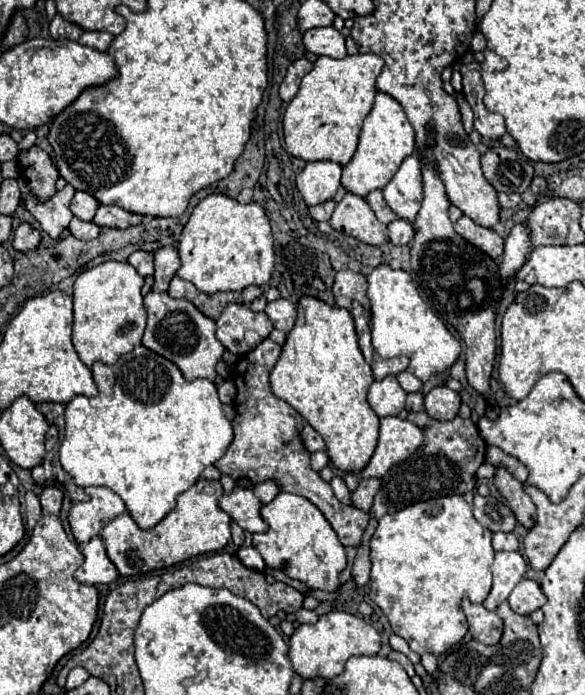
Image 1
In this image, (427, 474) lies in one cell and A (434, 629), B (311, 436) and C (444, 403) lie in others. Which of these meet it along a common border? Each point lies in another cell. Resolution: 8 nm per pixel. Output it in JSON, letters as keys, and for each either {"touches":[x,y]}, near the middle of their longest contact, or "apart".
{"A":{"touches":[397,511]},"B":"apart","C":{"touches":[439,419]}}

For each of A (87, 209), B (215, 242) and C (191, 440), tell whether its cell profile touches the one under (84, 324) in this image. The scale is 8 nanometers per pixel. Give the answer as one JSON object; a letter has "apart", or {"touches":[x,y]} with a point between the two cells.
{"A":"apart","B":"apart","C":{"touches":[118,358]}}

